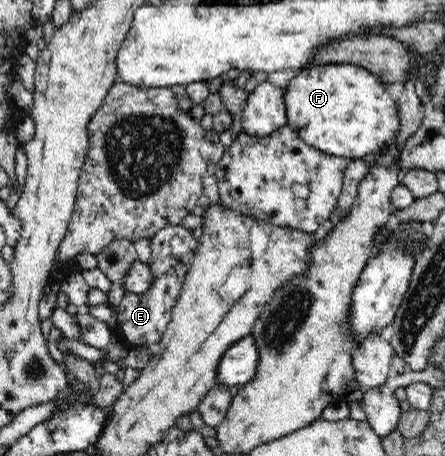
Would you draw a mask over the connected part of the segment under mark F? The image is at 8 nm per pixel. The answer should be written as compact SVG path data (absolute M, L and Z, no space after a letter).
M354 64L312 65L299 70L285 89L285 102L287 102L287 125L291 126L305 143L329 155L350 160L359 159L391 145L401 131L399 105L389 94L387 84L371 71Z

